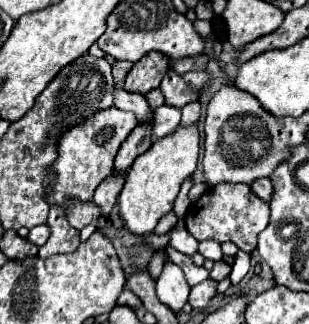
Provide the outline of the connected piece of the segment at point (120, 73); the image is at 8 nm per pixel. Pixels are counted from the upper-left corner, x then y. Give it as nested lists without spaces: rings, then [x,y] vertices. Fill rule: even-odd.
[[[116,61],[116,63],[114,63],[112,73],[114,73],[114,77],[116,77],[116,85],[118,85],[118,87],[124,85],[124,79],[126,79],[130,67],[132,67],[132,63],[128,63],[128,61]]]

